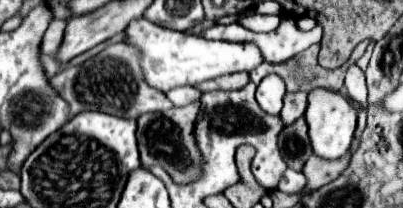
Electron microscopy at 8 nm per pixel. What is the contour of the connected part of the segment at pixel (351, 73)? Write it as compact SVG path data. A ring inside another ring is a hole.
M350 65L344 87L350 99L354 99L360 107L366 107L366 79L364 79L364 71L358 65Z

